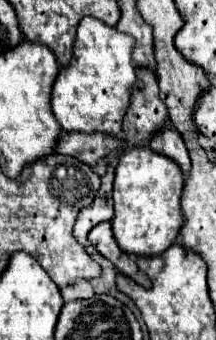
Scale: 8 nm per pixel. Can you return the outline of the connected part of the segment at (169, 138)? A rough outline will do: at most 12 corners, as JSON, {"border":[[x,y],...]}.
{"border":[[171,123],[151,137],[149,147],[175,159],[183,175],[191,169],[189,153]]}

